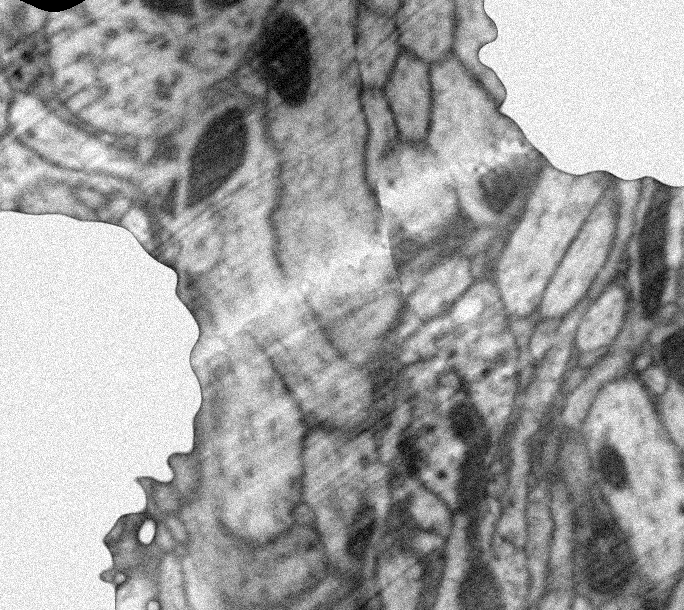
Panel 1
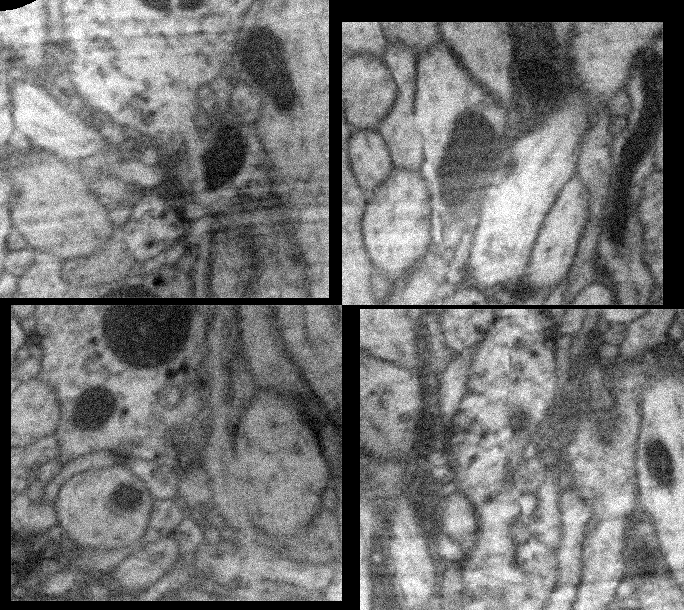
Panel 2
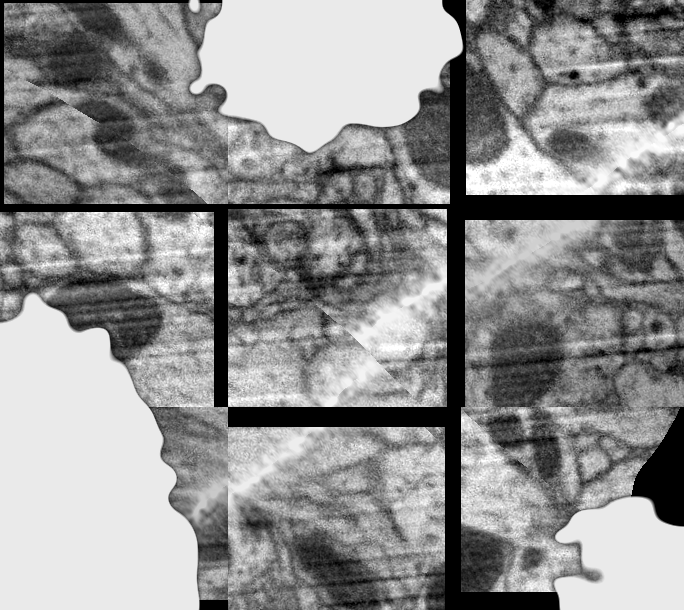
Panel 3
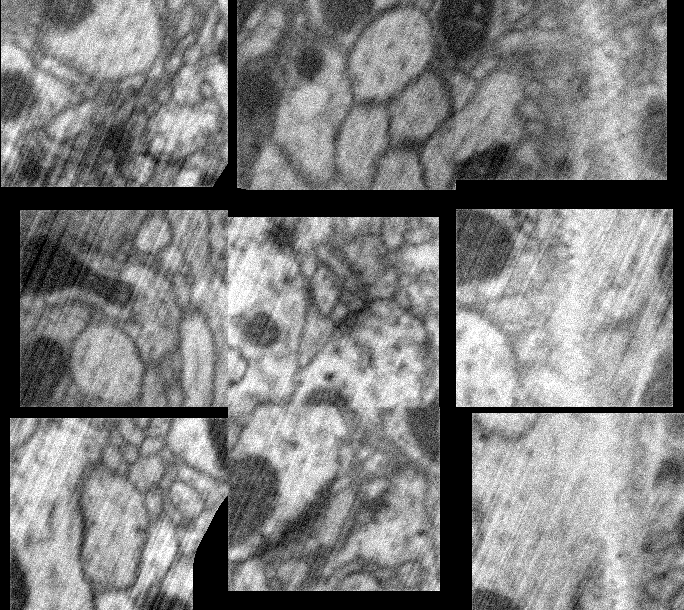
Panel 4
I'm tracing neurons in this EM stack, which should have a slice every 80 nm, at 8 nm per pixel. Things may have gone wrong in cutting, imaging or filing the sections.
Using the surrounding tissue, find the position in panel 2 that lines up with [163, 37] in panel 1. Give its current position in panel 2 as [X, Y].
[150, 34]

